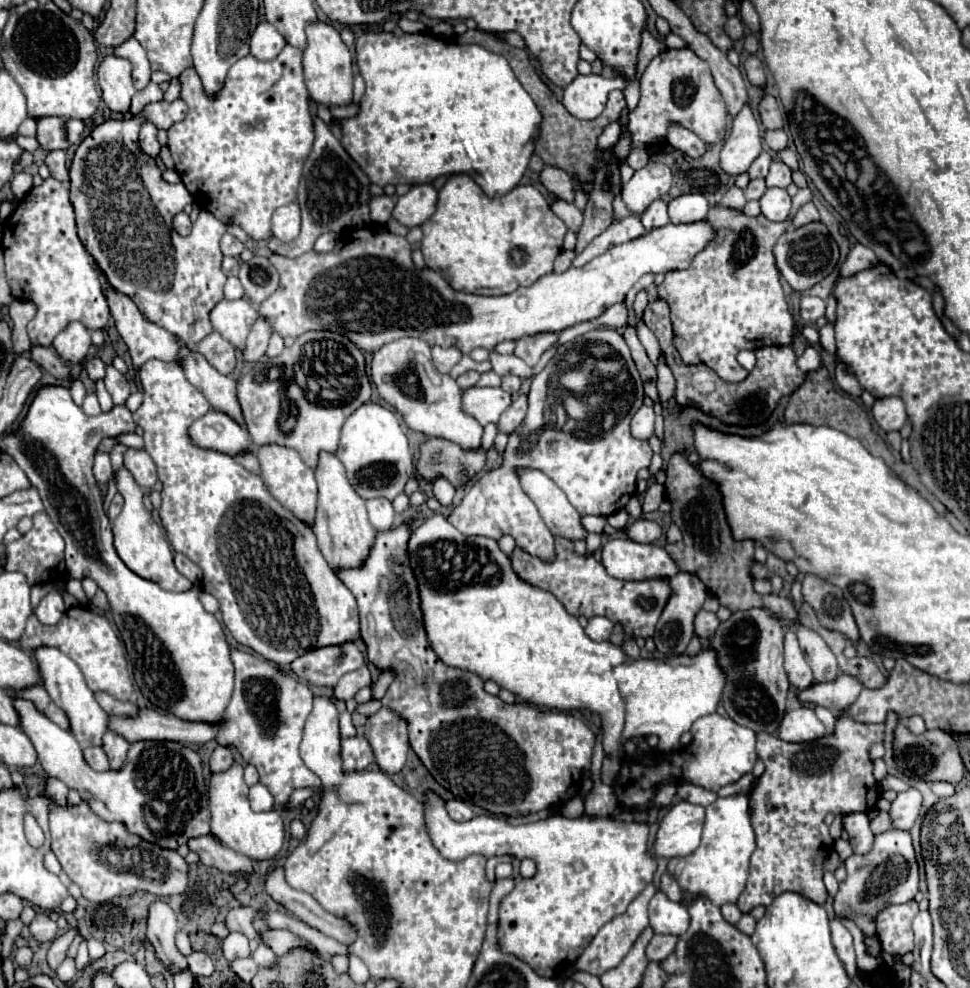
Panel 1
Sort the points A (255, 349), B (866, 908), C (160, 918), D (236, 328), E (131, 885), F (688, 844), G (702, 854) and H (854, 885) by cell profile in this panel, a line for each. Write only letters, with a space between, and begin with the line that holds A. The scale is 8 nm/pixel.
A
B H
C
D
E
F
G

